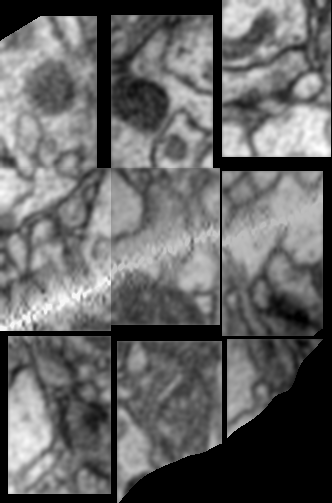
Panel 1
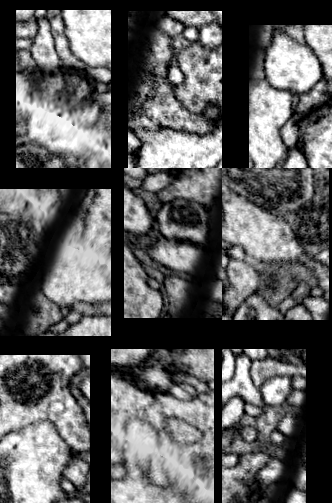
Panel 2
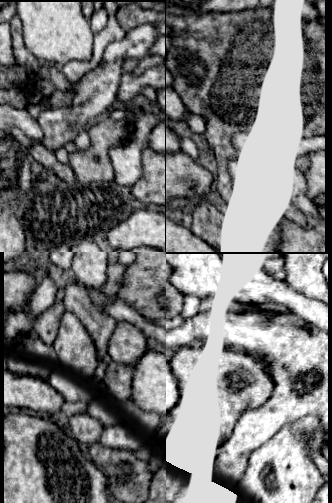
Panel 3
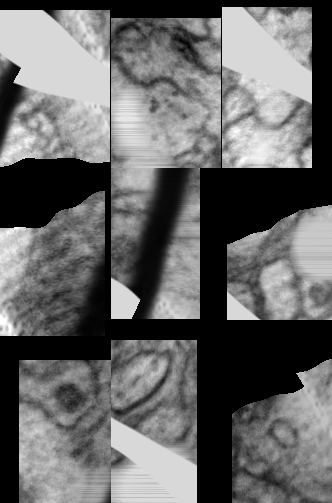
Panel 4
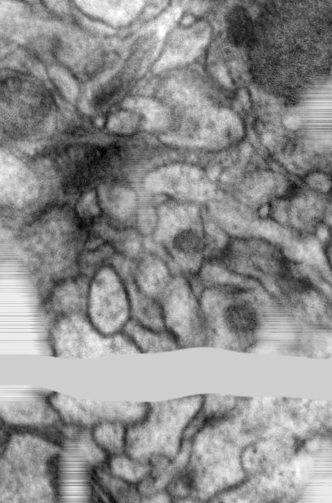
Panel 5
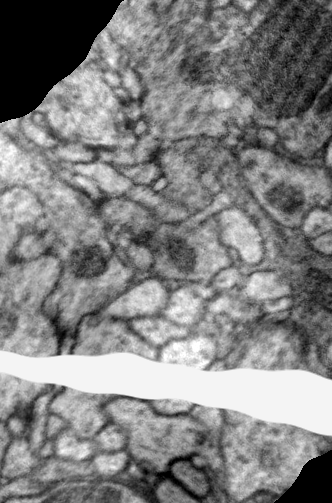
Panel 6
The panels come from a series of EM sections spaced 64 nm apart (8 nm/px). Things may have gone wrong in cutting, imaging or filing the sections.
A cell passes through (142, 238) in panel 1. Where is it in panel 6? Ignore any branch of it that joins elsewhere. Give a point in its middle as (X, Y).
(195, 256)

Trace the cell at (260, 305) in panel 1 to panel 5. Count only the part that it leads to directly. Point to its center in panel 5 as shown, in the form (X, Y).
(95, 258)

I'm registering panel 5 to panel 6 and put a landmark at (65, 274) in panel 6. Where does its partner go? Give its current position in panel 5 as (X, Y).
(249, 344)

